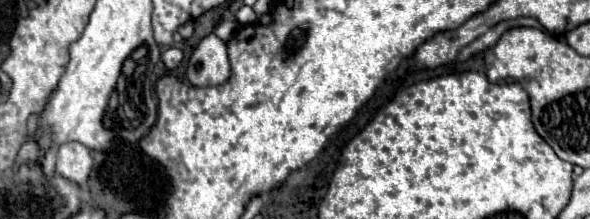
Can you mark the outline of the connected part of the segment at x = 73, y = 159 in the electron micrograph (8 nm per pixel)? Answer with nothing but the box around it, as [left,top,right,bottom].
[56,142,92,184]

